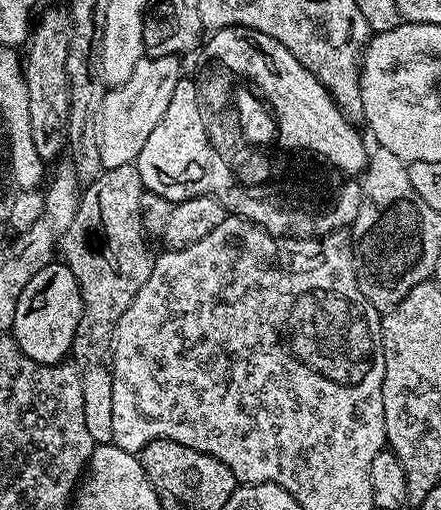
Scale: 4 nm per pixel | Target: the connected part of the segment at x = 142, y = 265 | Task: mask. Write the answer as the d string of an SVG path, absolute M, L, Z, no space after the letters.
M134 163L128 165L120 165L116 169L105 169L99 175L96 181L92 181L81 192L78 200L78 208L76 209L76 217L72 221L72 225L66 230L65 235L60 240L60 251L64 256L66 266L72 269L72 277L76 277L76 281L80 285L80 293L82 294L82 316L80 317L80 325L76 325L76 337L74 338L74 346L72 348L72 362L80 373L80 389L84 389L84 425L88 425L88 437L92 437L95 445L99 443L112 443L112 344L114 342L114 330L120 321L120 317L124 317L124 312L128 310L128 305L132 305L132 301L136 301L136 293L140 293L140 289L144 285L144 281L148 281L148 277L152 277L152 269L156 258L155 252L150 252L148 236L142 228L140 221L140 197L144 188L140 181L140 173Z

